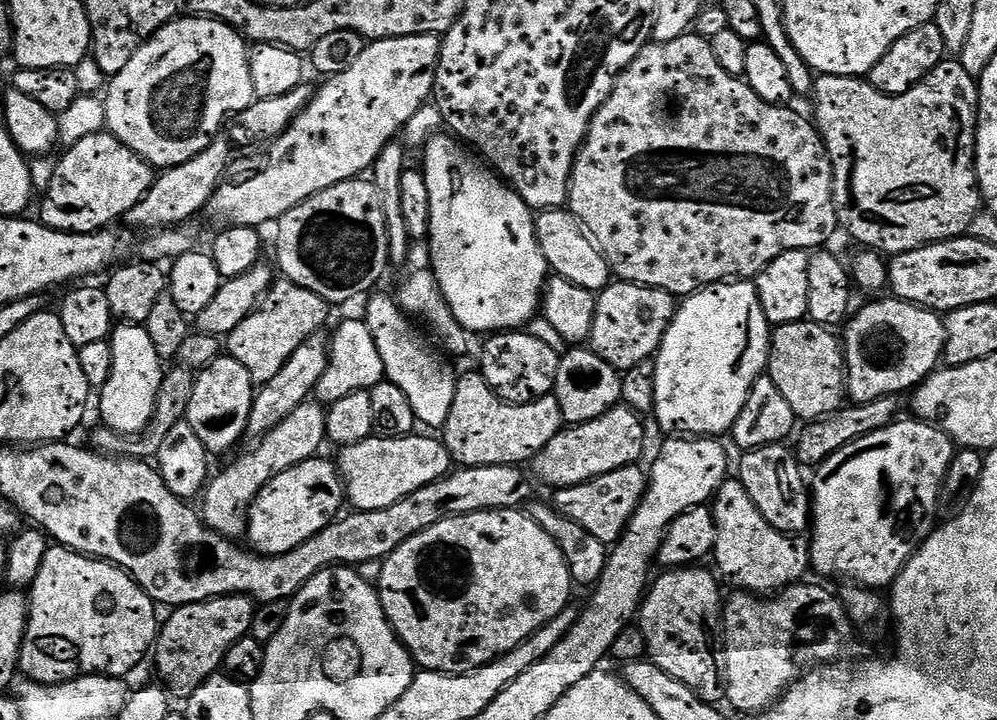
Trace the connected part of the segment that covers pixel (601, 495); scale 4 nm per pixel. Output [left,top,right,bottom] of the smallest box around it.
[554,463,648,546]

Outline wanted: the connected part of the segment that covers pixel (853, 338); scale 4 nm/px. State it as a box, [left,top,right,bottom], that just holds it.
[842,299,946,404]

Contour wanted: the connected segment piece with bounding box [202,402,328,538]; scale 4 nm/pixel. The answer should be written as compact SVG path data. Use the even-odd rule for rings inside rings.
M309 402L298 406L298 410L294 410L292 414L286 414L286 418L282 418L282 422L278 422L278 426L274 426L274 430L270 430L263 436L257 443L260 445L253 452L246 453L241 460L234 461L229 468L222 469L217 476L215 473L209 479L202 493L204 523L219 536L243 537L248 529L248 510L257 494L271 480L278 478L278 474L282 474L282 470L290 470L290 466L298 466L298 462L313 459L319 453L316 451L326 444L327 417L325 405L319 402Z

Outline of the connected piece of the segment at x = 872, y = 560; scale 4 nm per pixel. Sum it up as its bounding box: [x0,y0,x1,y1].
[810,418,954,590]

